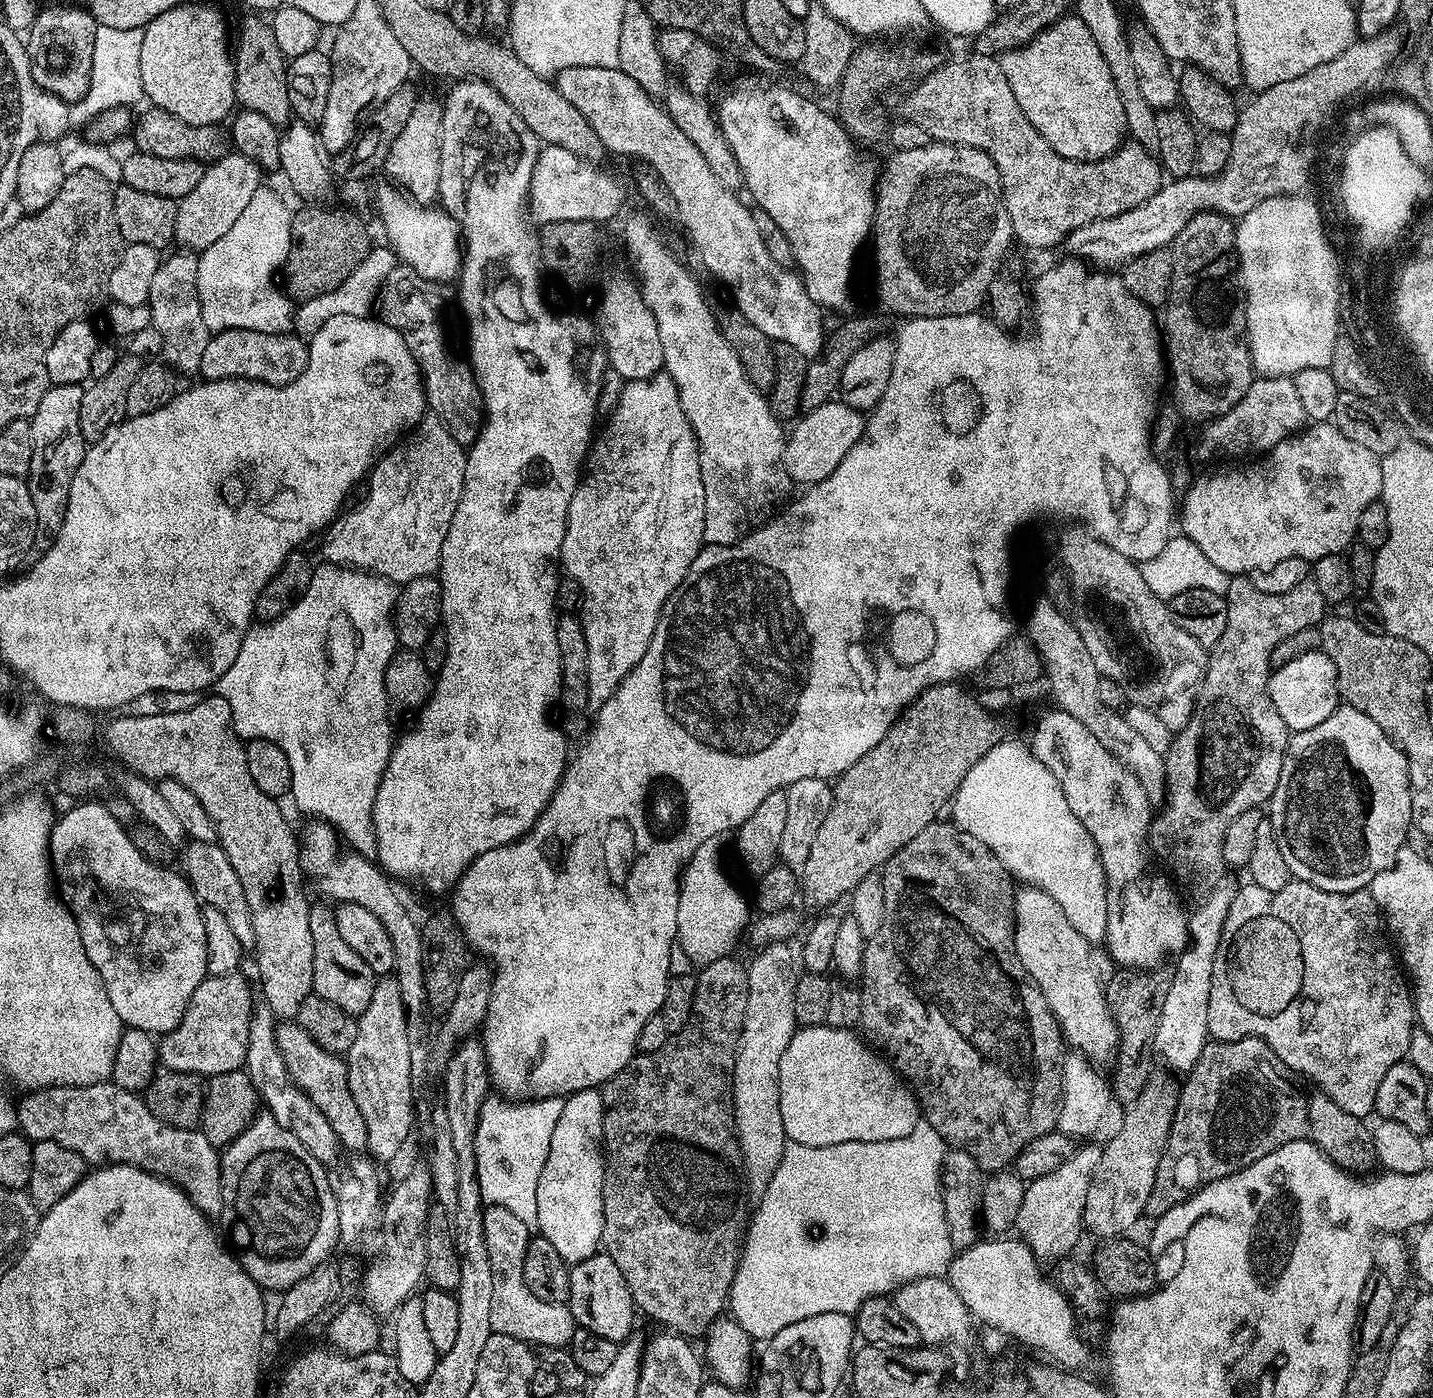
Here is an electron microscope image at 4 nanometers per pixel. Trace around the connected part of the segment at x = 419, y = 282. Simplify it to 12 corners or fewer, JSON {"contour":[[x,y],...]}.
{"contour":[[407,266],[379,289],[378,316],[402,334],[424,399],[458,443],[480,432],[467,359],[444,333],[444,292]]}

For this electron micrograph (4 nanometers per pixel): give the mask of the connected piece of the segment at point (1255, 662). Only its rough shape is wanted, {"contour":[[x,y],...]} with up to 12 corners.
{"contour":[[1311,578],[1228,581],[1187,726],[1163,753],[1151,855],[1181,889],[1267,805],[1290,733],[1270,650],[1326,615]]}

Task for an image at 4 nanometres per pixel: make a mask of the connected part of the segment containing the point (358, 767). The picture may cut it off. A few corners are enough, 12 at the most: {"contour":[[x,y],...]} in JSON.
{"contour":[[327,562],[214,685],[360,854],[398,588]]}

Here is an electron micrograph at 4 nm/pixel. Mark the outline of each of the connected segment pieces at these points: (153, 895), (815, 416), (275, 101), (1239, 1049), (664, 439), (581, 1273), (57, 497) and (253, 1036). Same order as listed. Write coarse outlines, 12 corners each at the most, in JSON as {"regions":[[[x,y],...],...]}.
{"regions":[[[107,803],[48,843],[121,1024],[163,1034],[208,975],[201,901]],[[841,400],[805,411],[784,445],[793,483],[837,469],[865,417]],[[267,19],[234,32],[236,102],[277,126],[292,107]],[[1257,1036],[1183,1077],[1147,1215],[1308,1136]],[[674,378],[625,383],[570,498],[590,709],[705,547]],[[603,1250],[571,1265],[579,1327],[623,1342],[638,1309]],[[52,384],[30,417],[36,526],[55,534],[86,451],[84,384]],[[252,1009],[244,1068],[267,1115],[325,1166],[342,1145],[282,1062],[277,1017]]]}

